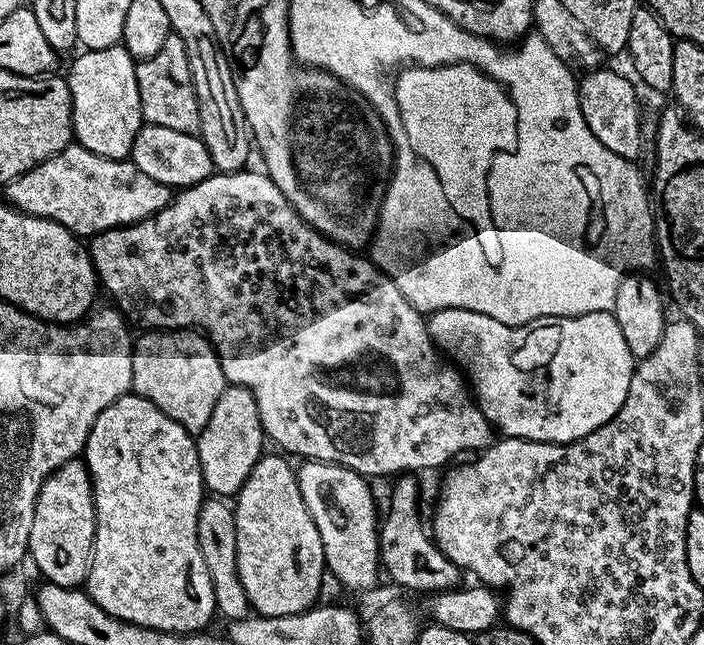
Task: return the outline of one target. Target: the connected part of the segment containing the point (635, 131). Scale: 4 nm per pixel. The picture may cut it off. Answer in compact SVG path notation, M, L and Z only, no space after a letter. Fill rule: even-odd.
M607 66L585 71L578 80L578 106L582 106L582 118L586 118L590 134L594 134L606 150L614 150L614 154L636 162L646 137L640 116L640 100L636 97L637 85L629 80L620 72L611 72Z

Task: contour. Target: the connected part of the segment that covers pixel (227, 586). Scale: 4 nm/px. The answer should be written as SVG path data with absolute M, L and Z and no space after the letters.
M206 498L202 502L202 506L198 510L198 550L202 550L202 562L206 562L206 570L210 570L210 582L214 586L214 598L216 599L217 613L222 617L225 616L225 621L231 622L234 620L241 620L250 615L248 607L248 599L246 598L246 590L242 590L242 582L238 578L238 534L236 533L236 514L233 505L224 498Z

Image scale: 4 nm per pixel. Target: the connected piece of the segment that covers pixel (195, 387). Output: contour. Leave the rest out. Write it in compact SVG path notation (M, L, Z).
M148 330L145 336L137 335L132 346L132 392L146 398L166 414L178 426L182 426L193 434L199 434L210 422L210 413L218 398L222 398L226 381L222 374L222 366L218 362L218 354L212 349L207 336L196 330Z

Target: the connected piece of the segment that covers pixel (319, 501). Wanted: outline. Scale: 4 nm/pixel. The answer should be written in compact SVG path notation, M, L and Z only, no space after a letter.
M304 460L296 468L296 477L298 478L298 490L302 490L302 498L306 502L306 510L310 510L310 518L314 518L314 526L318 526L318 534L322 534L322 546L324 547L324 562L327 571L340 584L345 584L352 592L364 592L367 588L372 588L376 584L376 579L382 576L382 565L380 563L380 530L378 527L378 512L376 516L376 500L372 497L372 492L368 489L369 481L363 476L359 476L354 470L350 470L341 464L331 464L321 460Z

